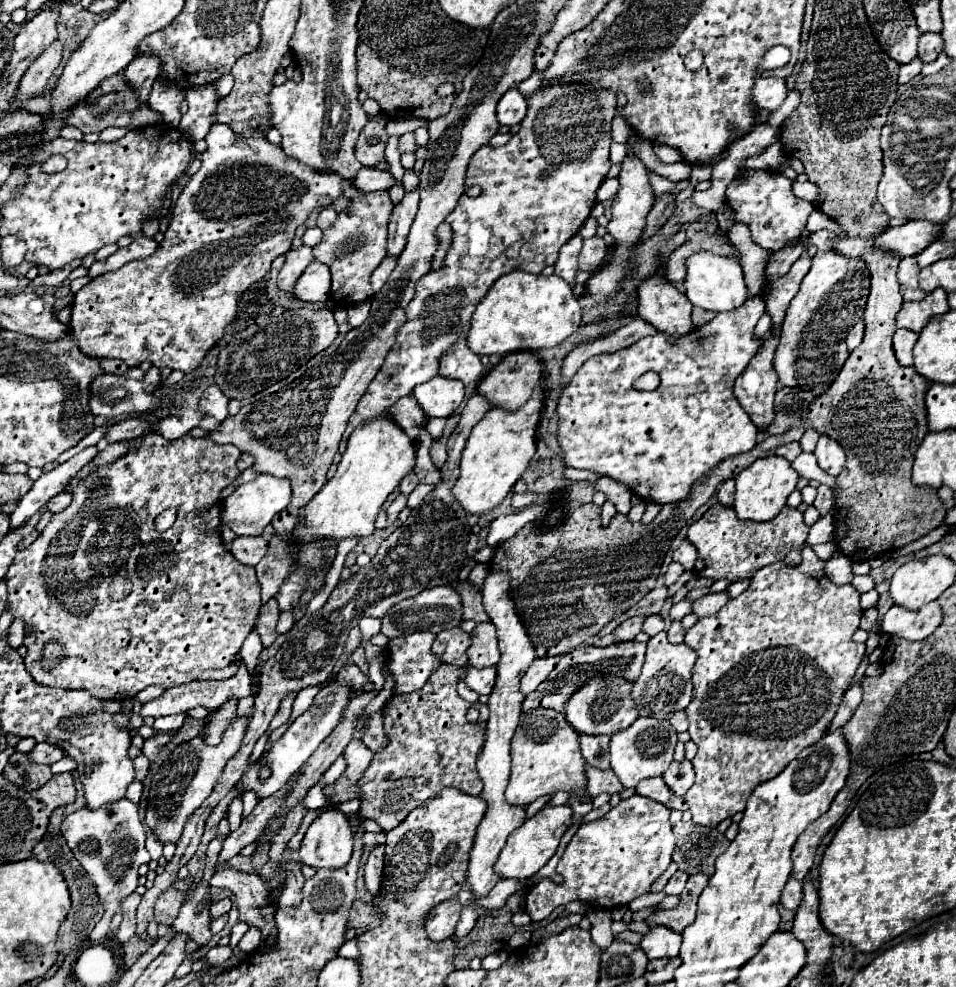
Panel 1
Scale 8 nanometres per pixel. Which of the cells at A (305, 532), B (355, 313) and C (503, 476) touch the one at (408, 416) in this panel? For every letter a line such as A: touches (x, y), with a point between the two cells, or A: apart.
A: touches (400, 428)
B: apart
C: apart

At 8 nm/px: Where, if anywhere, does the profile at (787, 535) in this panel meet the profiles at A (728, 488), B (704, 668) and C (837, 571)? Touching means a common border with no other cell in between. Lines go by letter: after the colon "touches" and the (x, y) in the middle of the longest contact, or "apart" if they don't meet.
A: touches (724, 504)
B: touches (766, 565)
C: apart

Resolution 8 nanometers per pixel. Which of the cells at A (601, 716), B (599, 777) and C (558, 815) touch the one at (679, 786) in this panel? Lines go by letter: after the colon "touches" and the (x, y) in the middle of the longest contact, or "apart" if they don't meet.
A: apart
B: apart
C: apart

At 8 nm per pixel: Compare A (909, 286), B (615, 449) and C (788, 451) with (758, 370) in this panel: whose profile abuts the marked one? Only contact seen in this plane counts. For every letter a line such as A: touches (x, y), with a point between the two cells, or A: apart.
A: apart
B: touches (738, 399)
C: apart

